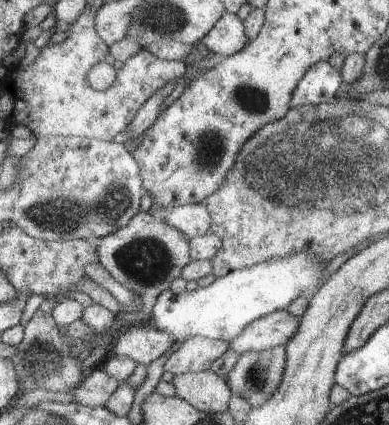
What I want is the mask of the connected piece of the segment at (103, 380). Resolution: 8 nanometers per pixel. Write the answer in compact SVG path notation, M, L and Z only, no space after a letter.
M102 367L88 370L82 382L72 390L76 400L87 407L104 407L112 393L119 387L119 380L110 376Z

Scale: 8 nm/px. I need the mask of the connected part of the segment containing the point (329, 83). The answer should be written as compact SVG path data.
M329 60L314 63L295 86L291 106L321 105L330 102L342 86L341 72Z

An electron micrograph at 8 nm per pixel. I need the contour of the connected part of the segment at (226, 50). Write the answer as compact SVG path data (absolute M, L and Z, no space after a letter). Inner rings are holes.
M228 12L220 17L202 40L202 44L220 58L233 55L248 42L243 20L238 15Z

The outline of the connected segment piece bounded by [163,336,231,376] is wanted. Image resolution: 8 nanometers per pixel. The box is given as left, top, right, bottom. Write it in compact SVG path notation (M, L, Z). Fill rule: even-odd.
M192 337L186 339L184 344L168 357L163 368L174 376L208 371L210 364L220 358L228 348L231 346L226 341Z

